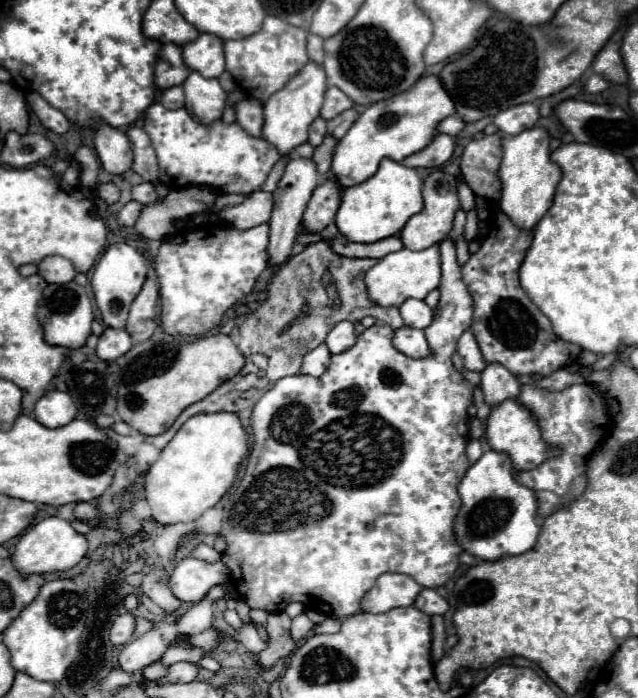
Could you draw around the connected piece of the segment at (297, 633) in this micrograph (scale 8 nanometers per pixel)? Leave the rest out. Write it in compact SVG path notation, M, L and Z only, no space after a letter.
M301 614L301 616L293 618L293 626L291 626L291 636L293 636L293 640L295 640L295 642L299 642L299 640L307 638L313 626L315 626L315 624L313 624L305 614Z

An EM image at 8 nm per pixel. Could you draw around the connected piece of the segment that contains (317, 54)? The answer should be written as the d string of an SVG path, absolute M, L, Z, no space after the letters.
M309 34L307 38L307 54L309 54L309 60L315 62L315 64L323 64L323 38L315 36L315 34Z

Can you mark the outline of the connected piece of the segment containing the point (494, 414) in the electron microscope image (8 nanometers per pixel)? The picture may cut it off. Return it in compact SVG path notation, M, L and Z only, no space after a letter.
M505 400L497 408L493 408L485 426L487 426L485 436L489 446L497 452L509 454L517 470L533 470L535 466L541 466L547 458L557 458L561 454L559 446L551 446L543 442L539 422L535 422L535 416L531 414L531 410L527 410L527 406L523 406L517 400Z

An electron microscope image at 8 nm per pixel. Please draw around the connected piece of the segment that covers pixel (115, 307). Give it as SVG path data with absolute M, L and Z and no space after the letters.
M125 242L113 244L101 254L99 262L93 268L91 288L95 294L95 302L101 310L101 318L107 326L111 326L111 328L123 328L125 326L129 306L135 300L135 296L139 294L139 290L145 282L145 276L147 276L145 258L135 248L131 248L129 244L125 244Z

